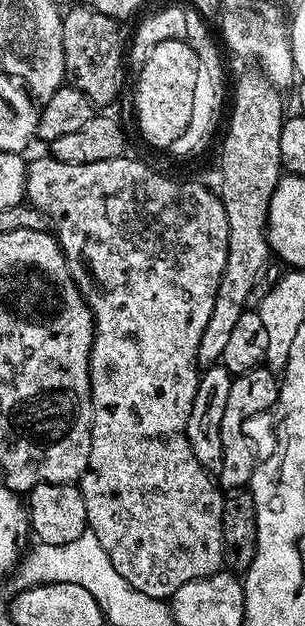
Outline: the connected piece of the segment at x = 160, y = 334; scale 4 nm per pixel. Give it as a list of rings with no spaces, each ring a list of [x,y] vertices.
[[[51,157],[36,159],[27,164],[28,176],[24,186],[27,202],[33,203],[42,214],[48,215],[52,222],[51,230],[56,236],[62,253],[68,262],[68,268],[76,287],[80,290],[92,310],[92,318],[96,321],[96,332],[90,353],[90,385],[92,386],[92,440],[90,441],[90,461],[88,470],[79,479],[78,486],[82,493],[82,501],[86,501],[86,517],[94,537],[106,549],[114,569],[138,589],[138,593],[146,593],[146,597],[171,600],[175,591],[182,589],[186,581],[205,579],[207,575],[215,575],[225,566],[222,550],[222,509],[225,492],[218,486],[217,480],[194,457],[190,449],[190,441],[186,437],[186,425],[190,417],[190,405],[194,405],[194,393],[198,393],[198,381],[201,368],[198,366],[198,341],[202,341],[202,333],[206,330],[206,321],[210,321],[210,313],[214,310],[214,297],[218,297],[218,285],[222,281],[222,273],[226,269],[226,253],[228,252],[228,222],[226,209],[215,190],[207,191],[200,183],[179,183],[176,179],[167,179],[156,171],[151,171],[140,159],[121,157],[110,161],[94,161],[90,165],[70,165]]]

